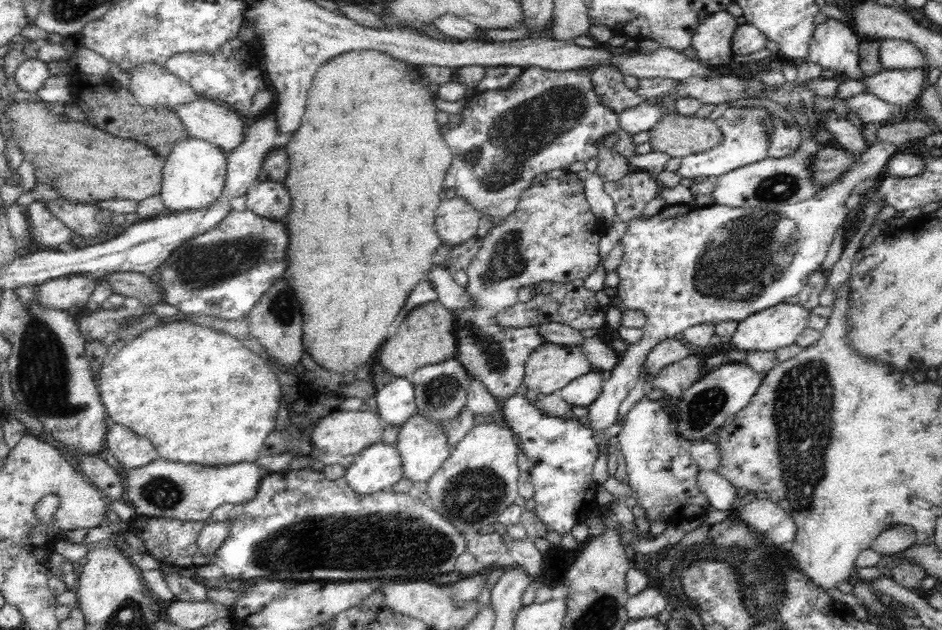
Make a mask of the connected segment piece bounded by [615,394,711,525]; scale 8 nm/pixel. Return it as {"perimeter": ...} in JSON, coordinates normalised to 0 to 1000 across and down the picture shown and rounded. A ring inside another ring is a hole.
{"perimeter":[[[684,629],[668,651],[663,660],[662,673],[653,695],[656,698],[656,714],[662,722],[665,730],[665,744],[669,762],[667,770],[670,776],[677,783],[677,805],[686,808],[684,817],[690,833],[694,825],[706,825],[711,829],[712,819],[718,814],[743,814],[748,816],[754,810],[754,797],[752,789],[739,771],[739,754],[743,749],[743,741],[739,730],[735,729],[730,721],[730,698],[720,695],[720,689],[713,679],[713,667],[709,654],[703,649],[703,644],[696,635],[691,635]]]}

